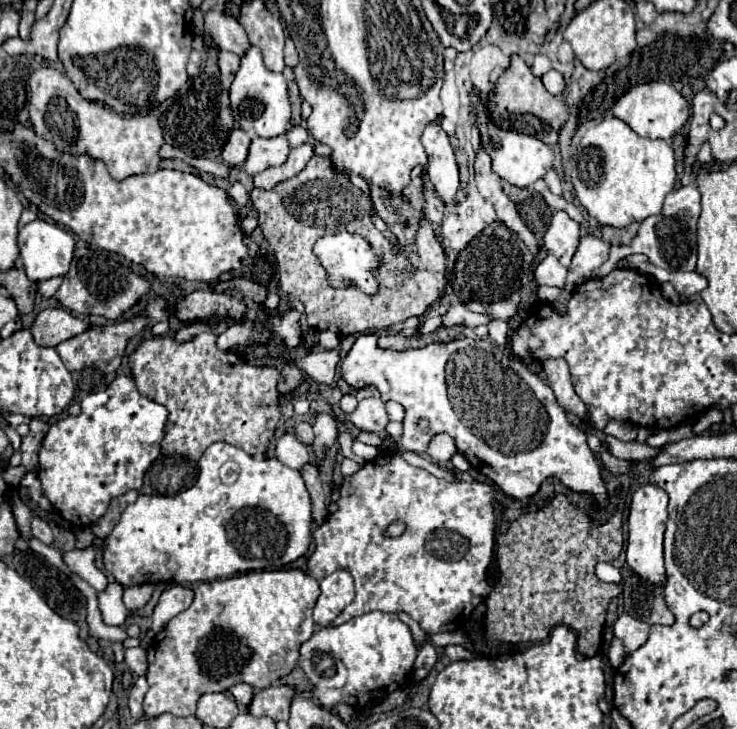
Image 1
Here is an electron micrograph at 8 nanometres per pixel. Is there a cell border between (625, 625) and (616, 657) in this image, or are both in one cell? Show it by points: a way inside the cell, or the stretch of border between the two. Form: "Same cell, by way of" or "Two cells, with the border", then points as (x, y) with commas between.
Two cells, with the border (614, 636), (618, 637), (619, 639), (621, 639), (621, 641), (623, 641), (623, 643), (625, 644), (625, 649), (628, 651), (628, 653)

